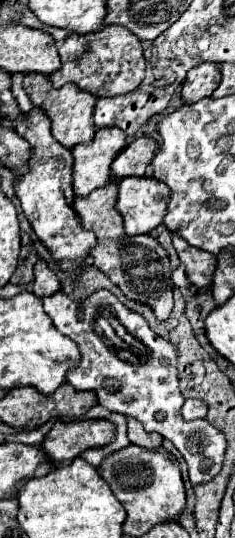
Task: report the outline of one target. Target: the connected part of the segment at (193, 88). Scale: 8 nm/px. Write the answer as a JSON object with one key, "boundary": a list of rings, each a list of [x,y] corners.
{"boundary":[[[203,62],[201,66],[187,72],[187,78],[183,82],[183,102],[195,104],[201,98],[207,98],[213,94],[213,90],[219,86],[219,66],[211,62]]]}

